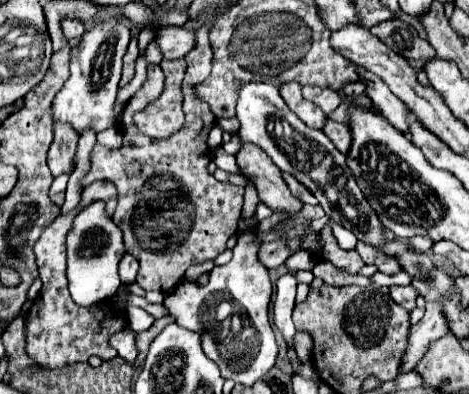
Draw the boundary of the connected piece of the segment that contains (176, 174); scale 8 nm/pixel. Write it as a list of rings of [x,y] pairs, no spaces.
[[[207,30],[203,32],[203,44],[197,44],[187,54],[187,72],[183,78],[183,130],[169,140],[155,140],[141,134],[133,122],[133,114],[155,102],[163,90],[163,74],[159,64],[147,66],[145,86],[125,104],[119,130],[123,144],[119,148],[105,148],[95,144],[91,150],[91,170],[81,180],[81,186],[89,186],[95,180],[111,180],[119,190],[119,206],[115,212],[115,224],[123,232],[125,250],[133,254],[141,268],[137,284],[143,290],[167,292],[175,288],[191,264],[215,260],[227,240],[237,230],[237,216],[241,216],[243,188],[223,184],[207,172],[213,152],[207,146],[207,138],[217,118],[209,104],[193,96],[193,88],[211,74],[213,52],[207,42]]]

